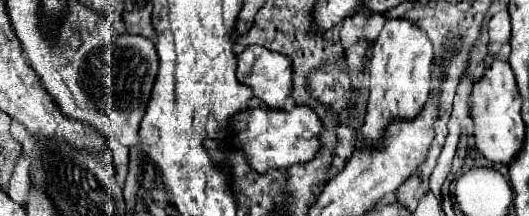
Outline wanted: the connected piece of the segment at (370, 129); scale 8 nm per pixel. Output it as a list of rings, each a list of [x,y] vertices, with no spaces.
[[[390,17],[386,19],[378,39],[374,41],[370,59],[372,59],[368,61],[370,97],[360,137],[364,145],[378,145],[386,125],[394,117],[412,119],[426,103],[430,93],[430,71],[434,61],[434,49],[428,35],[416,23],[406,21],[402,17]]]

